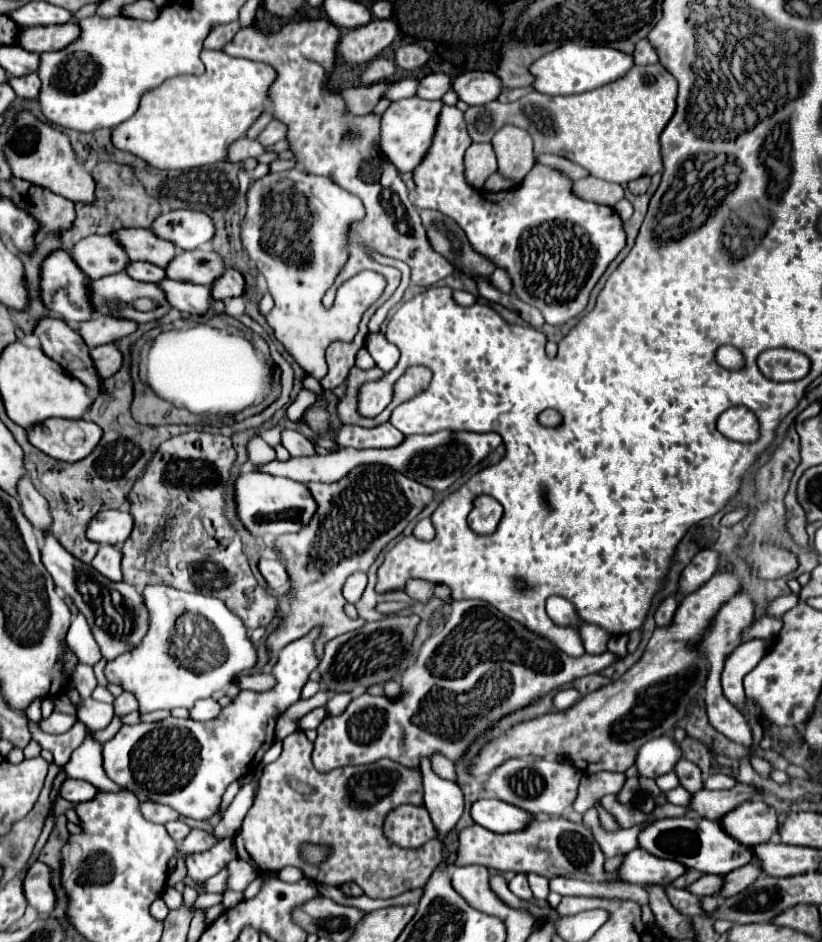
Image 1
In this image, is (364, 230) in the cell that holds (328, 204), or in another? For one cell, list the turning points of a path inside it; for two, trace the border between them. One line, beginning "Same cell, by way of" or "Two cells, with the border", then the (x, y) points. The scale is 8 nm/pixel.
Two cells, with the border (323, 298), (336, 281), (344, 265), (350, 259), (350, 252), (348, 251), (350, 227), (355, 222), (362, 221), (365, 216)

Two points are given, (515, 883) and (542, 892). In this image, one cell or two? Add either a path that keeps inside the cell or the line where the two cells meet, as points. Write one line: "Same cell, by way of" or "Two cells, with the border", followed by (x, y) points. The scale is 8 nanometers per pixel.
Two cells, with the border (527, 875), (530, 888), (533, 892), (533, 899)

